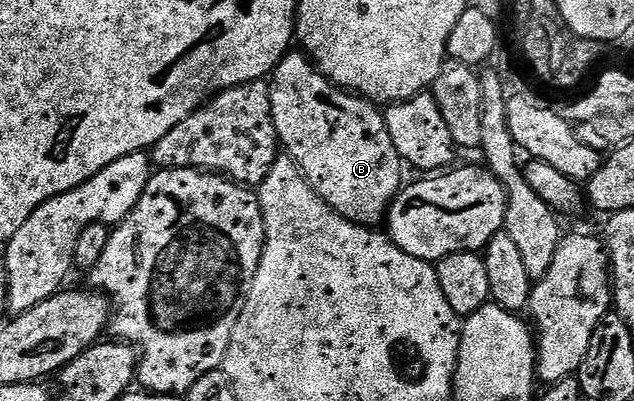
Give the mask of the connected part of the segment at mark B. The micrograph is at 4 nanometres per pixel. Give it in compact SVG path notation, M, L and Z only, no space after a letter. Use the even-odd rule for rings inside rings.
M292 49L283 56L283 60L275 67L269 76L271 89L271 104L273 105L273 125L279 134L279 142L282 150L291 156L292 161L299 167L299 172L307 178L307 184L323 198L323 202L339 215L344 215L351 223L357 223L360 227L378 228L386 220L387 211L391 203L398 197L404 186L403 171L405 164L402 157L397 153L393 145L393 137L389 137L386 114L372 100L365 99L349 91L344 91L337 83L332 83L302 50Z

